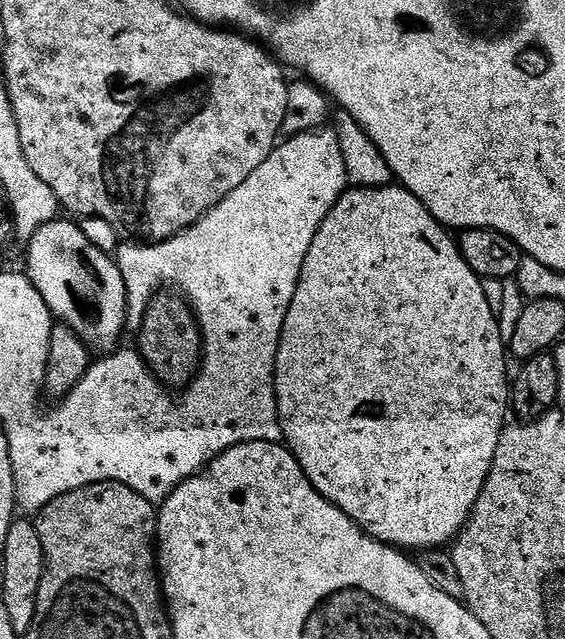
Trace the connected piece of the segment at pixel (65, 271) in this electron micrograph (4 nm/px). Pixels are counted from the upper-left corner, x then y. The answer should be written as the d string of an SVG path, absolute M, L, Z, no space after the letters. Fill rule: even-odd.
M65 218L53 219L30 239L25 248L28 271L55 320L72 328L91 352L109 353L119 346L118 338L127 330L124 279L120 274L113 279L94 279L112 271L111 260L88 241L77 222Z

